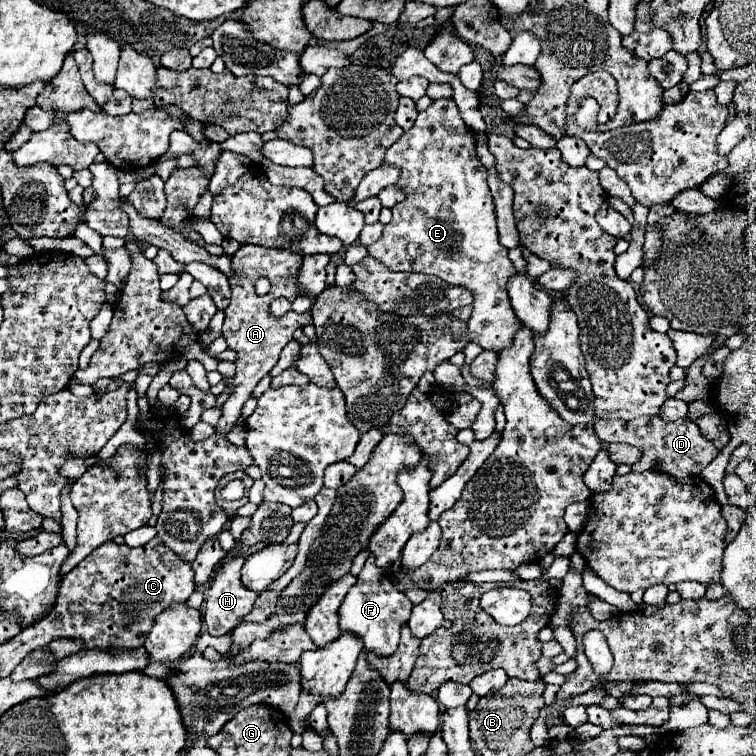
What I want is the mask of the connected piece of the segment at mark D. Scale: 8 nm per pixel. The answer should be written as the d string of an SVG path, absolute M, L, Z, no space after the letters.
M647 416L637 420L597 420L595 422L595 434L603 440L605 430L605 442L625 442L635 448L641 448L641 460L633 464L635 472L641 470L653 470L659 468L673 476L697 476L701 470L721 452L713 440L705 438L699 426L687 418L683 420L663 420L661 416Z

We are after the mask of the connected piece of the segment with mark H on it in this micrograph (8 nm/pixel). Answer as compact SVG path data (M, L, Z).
M233 558L233 560L227 560L223 562L211 584L209 584L209 590L205 592L205 606L203 606L203 620L205 620L205 626L207 626L207 632L211 636L223 636L227 632L231 632L237 624L243 622L243 616L249 614L253 610L253 604L257 600L257 592L251 592L247 590L241 580L239 580L239 570L243 566L245 558Z

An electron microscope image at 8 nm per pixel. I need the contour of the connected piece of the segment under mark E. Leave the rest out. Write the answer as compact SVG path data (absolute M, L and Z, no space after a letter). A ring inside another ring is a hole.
M437 100L425 112L419 112L415 124L387 148L383 164L397 166L401 170L395 186L403 190L405 200L391 208L393 218L385 224L383 236L367 246L369 256L393 272L425 272L439 276L449 284L469 288L473 292L473 312L467 320L471 340L491 352L509 348L513 336L523 326L521 320L517 320L507 296L507 280L515 274L515 268L507 256L507 248L499 242L495 208L487 186L487 168L477 156L475 132L463 122L457 104L453 104L453 100Z

